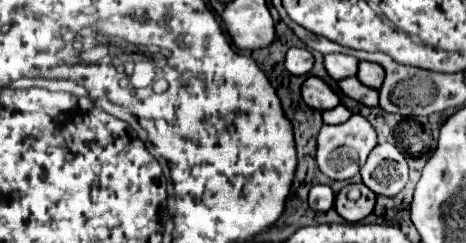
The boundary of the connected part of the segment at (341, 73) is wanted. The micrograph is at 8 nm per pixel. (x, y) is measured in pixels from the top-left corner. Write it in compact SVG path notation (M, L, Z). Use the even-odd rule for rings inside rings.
M326 54L324 64L334 80L344 80L348 76L356 76L358 72L358 58L346 54Z

